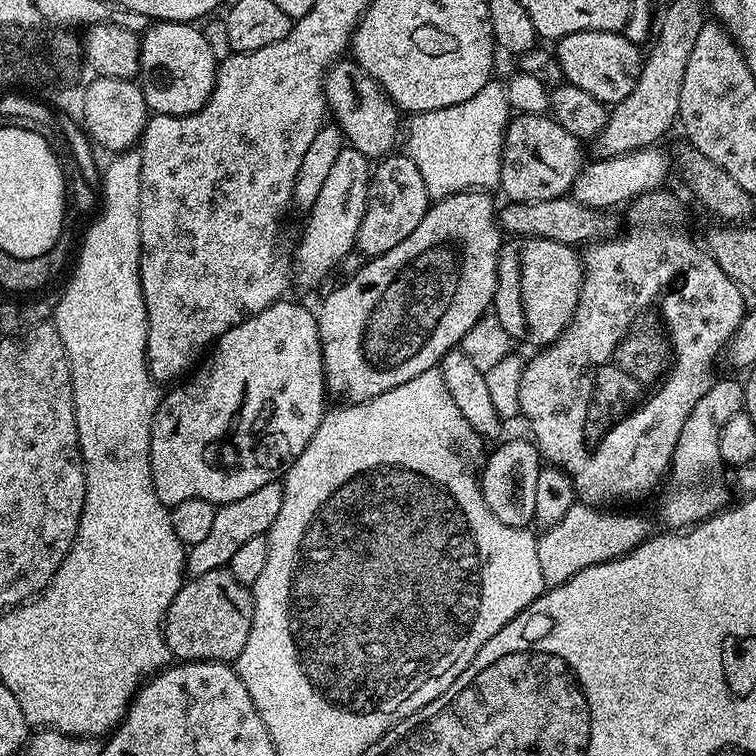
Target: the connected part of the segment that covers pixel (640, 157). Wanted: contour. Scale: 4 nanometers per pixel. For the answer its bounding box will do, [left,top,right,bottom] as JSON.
[571,147,672,210]

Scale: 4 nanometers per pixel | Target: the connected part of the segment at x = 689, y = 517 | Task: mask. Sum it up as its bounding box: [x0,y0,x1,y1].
[660,379,743,530]

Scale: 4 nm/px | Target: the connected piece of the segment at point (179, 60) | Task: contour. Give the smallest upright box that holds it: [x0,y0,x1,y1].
[138,20,218,116]

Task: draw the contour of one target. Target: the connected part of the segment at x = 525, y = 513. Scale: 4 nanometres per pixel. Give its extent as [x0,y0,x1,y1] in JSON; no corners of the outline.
[478,438,541,528]

